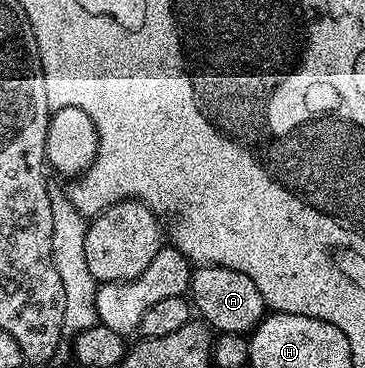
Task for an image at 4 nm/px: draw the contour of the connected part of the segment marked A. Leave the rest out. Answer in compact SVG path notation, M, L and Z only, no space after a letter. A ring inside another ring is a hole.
M198 266L190 276L188 298L197 317L218 334L249 335L268 313L264 296L260 296L260 288L256 288L244 272L223 266Z

